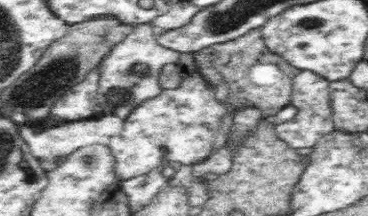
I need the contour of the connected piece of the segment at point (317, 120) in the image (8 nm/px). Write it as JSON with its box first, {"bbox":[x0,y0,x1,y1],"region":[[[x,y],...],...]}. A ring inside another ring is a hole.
{"bbox":[275,71,334,149],"region":[[[301,71],[292,80],[291,101],[289,106],[297,108],[292,120],[275,126],[278,140],[289,144],[293,149],[312,148],[319,143],[323,136],[334,130],[332,115],[332,100],[329,92],[329,81],[309,71]]]}

